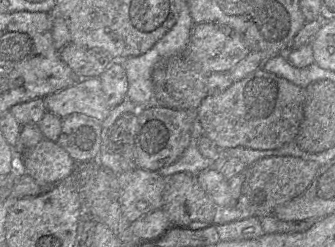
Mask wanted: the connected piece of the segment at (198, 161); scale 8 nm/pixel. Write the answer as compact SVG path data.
M195 118L192 126L191 141L188 147L175 162L161 168L157 172L163 177L168 177L179 172L197 175L212 167L214 161L205 158L198 149L198 140L202 135L202 126L198 119Z

